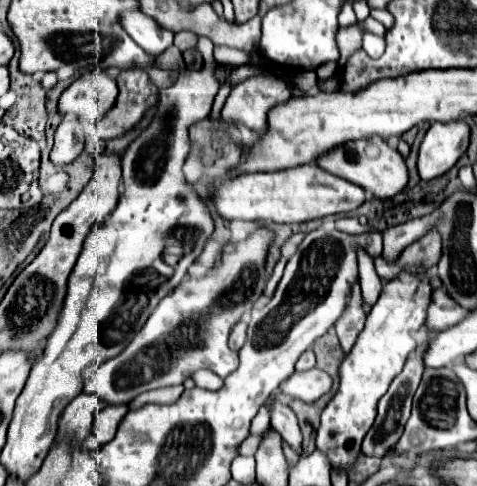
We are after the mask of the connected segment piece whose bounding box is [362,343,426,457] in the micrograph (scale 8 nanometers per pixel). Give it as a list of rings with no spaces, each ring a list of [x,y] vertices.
[[[426,343],[418,345],[416,351],[414,351],[414,357],[410,355],[402,373],[398,377],[394,377],[390,389],[386,391],[386,395],[382,395],[380,403],[378,403],[378,415],[376,415],[376,421],[372,425],[372,429],[366,433],[364,437],[364,443],[362,443],[362,451],[368,455],[368,457],[382,457],[402,435],[404,431],[404,425],[410,417],[410,405],[412,405],[412,397],[414,397],[414,391],[420,383],[420,377],[424,373],[424,367],[422,367],[422,351],[426,351]]]

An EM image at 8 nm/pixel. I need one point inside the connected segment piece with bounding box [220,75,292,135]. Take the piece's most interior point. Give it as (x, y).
(249, 101)

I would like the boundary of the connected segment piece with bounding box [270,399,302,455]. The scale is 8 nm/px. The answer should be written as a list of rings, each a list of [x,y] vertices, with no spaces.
[[[280,399],[272,401],[272,419],[270,425],[274,427],[274,431],[278,431],[282,435],[282,439],[300,455],[302,453],[302,433],[298,427],[298,419],[294,415],[294,411],[284,405]]]

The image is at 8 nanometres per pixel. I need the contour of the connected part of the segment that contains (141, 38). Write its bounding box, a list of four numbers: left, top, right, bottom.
[120,11,174,59]

